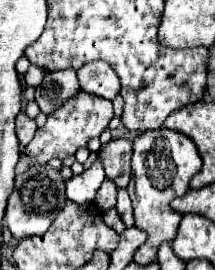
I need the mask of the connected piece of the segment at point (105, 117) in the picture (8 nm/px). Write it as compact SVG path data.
M79 90L75 96L71 96L55 112L51 112L47 116L45 126L37 130L35 138L25 146L23 154L29 158L31 166L43 166L53 158L65 160L67 156L73 156L77 152L77 148L87 146L87 142L91 138L99 138L99 134L109 126L111 118L113 118L111 100L97 98L85 90Z

